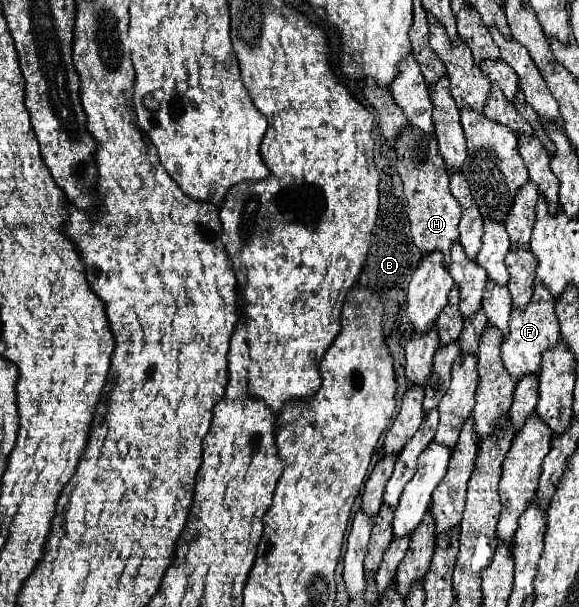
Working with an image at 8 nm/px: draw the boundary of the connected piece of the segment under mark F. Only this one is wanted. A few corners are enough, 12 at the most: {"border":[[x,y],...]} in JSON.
{"border":[[535,287],[501,345],[513,381],[537,375],[559,343],[555,299]]}

